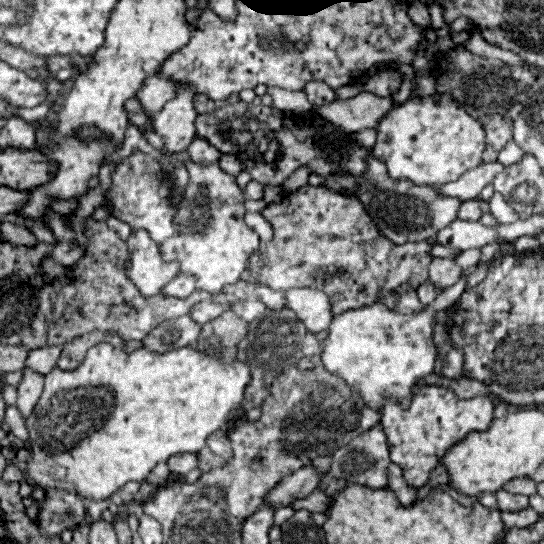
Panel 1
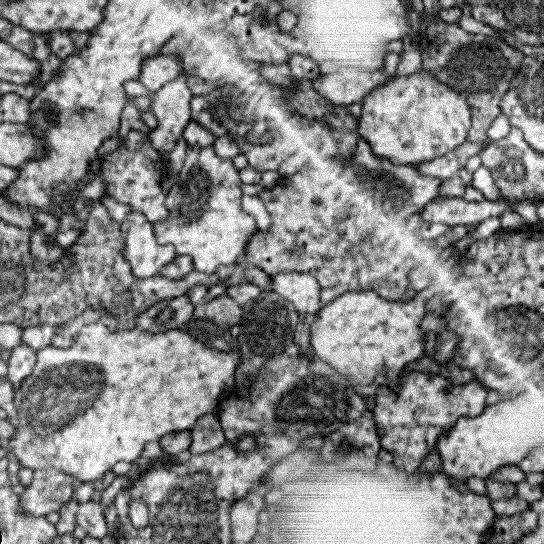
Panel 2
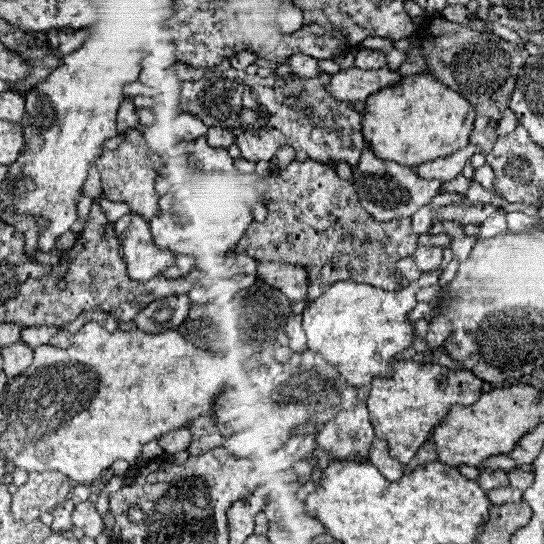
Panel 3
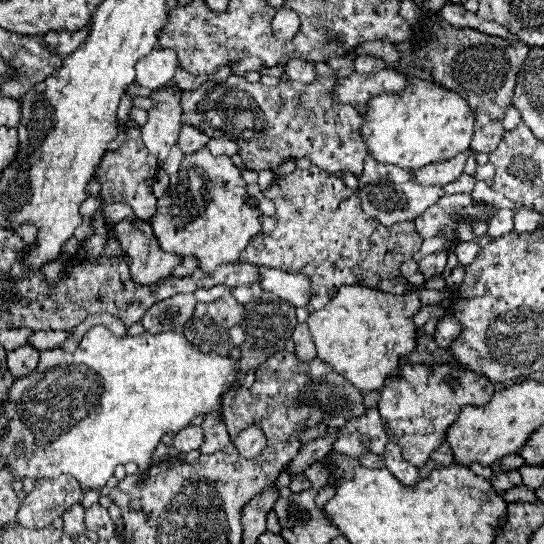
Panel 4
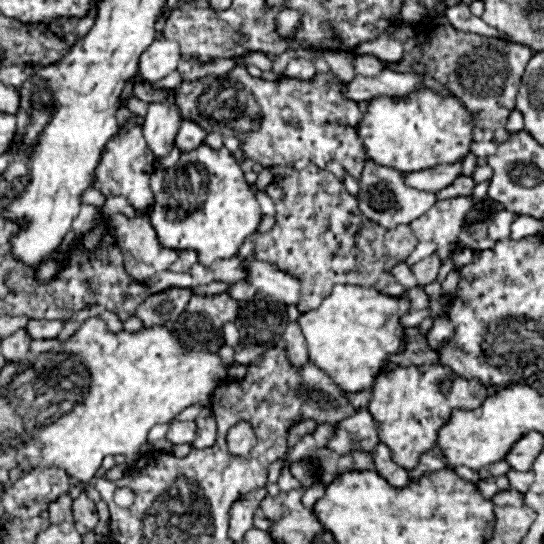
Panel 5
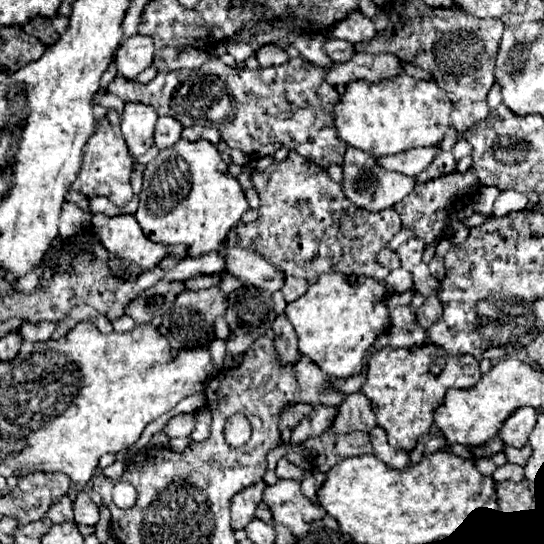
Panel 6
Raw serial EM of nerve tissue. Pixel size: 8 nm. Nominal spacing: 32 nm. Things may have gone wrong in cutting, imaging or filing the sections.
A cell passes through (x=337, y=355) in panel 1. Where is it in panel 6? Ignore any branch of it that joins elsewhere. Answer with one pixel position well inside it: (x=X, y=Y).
(x=339, y=319)

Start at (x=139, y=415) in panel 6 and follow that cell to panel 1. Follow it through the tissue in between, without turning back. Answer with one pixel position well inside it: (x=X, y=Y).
(x=110, y=422)

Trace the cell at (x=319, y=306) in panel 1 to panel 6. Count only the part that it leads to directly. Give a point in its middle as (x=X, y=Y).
(x=253, y=271)

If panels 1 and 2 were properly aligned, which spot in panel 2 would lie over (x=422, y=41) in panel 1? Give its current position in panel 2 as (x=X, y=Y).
(x=410, y=17)

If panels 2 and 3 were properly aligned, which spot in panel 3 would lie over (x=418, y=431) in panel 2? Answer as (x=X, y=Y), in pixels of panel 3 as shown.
(x=412, y=420)

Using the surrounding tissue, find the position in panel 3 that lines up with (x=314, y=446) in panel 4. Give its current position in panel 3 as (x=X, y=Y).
(x=301, y=440)

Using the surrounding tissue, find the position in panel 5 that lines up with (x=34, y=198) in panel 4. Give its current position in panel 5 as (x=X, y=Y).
(x=32, y=187)

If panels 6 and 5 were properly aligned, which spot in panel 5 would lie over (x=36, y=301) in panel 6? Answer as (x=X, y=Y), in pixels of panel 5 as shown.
(x=48, y=298)

